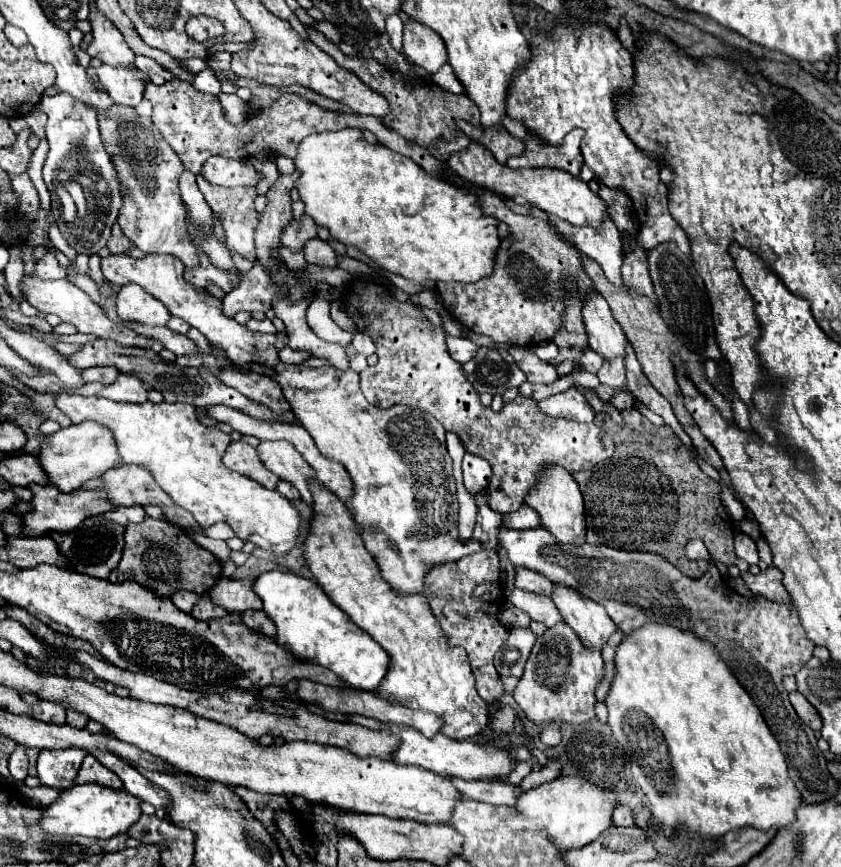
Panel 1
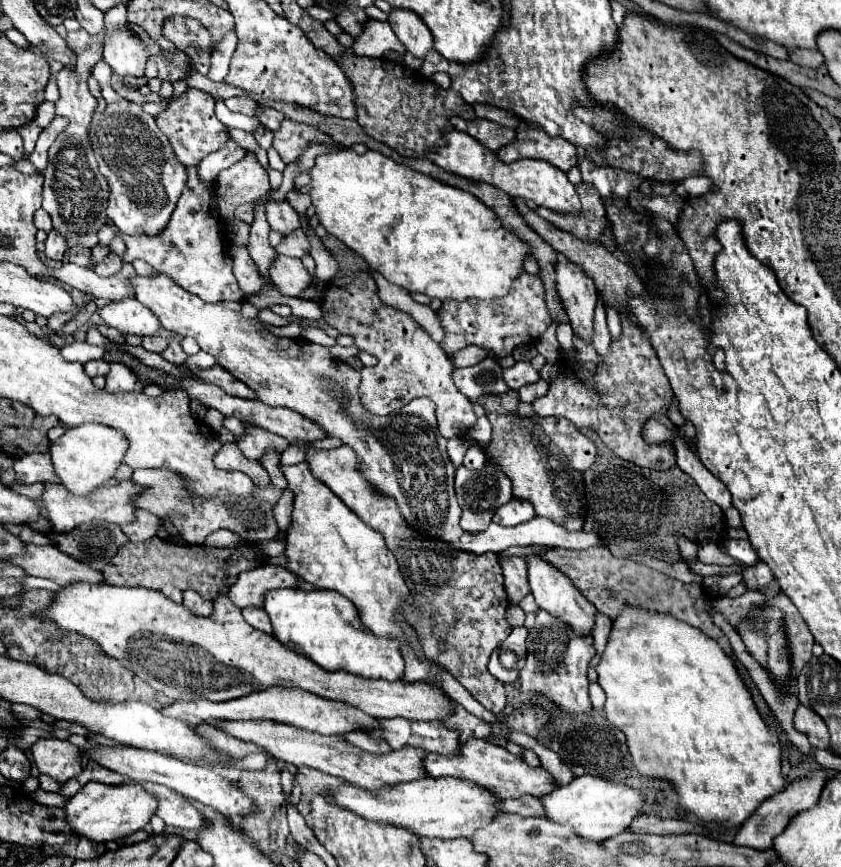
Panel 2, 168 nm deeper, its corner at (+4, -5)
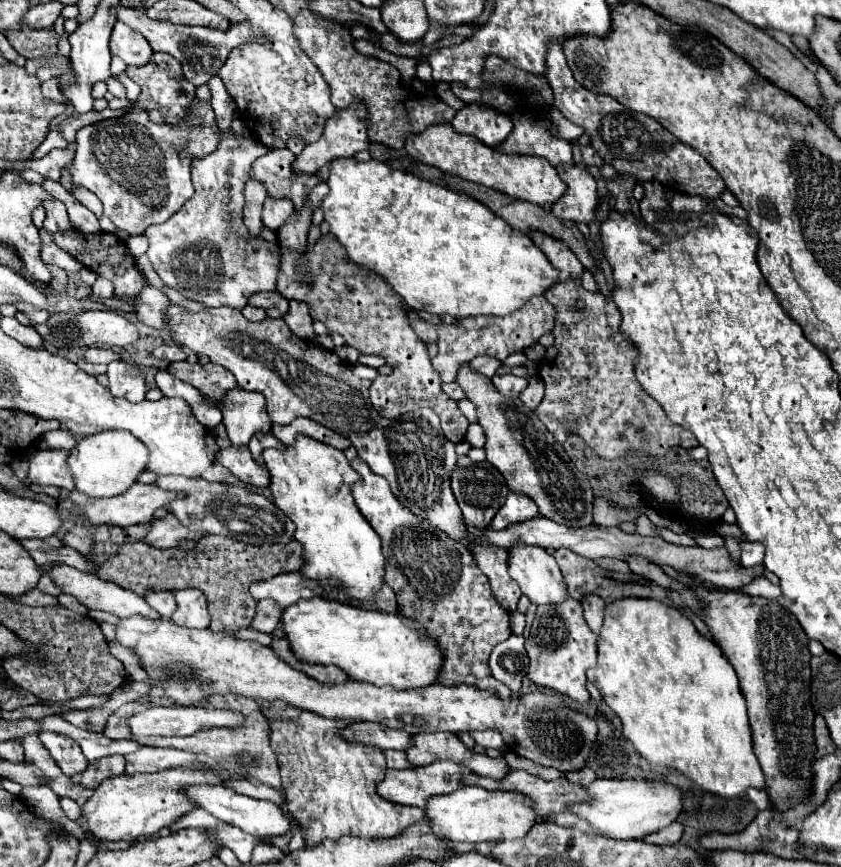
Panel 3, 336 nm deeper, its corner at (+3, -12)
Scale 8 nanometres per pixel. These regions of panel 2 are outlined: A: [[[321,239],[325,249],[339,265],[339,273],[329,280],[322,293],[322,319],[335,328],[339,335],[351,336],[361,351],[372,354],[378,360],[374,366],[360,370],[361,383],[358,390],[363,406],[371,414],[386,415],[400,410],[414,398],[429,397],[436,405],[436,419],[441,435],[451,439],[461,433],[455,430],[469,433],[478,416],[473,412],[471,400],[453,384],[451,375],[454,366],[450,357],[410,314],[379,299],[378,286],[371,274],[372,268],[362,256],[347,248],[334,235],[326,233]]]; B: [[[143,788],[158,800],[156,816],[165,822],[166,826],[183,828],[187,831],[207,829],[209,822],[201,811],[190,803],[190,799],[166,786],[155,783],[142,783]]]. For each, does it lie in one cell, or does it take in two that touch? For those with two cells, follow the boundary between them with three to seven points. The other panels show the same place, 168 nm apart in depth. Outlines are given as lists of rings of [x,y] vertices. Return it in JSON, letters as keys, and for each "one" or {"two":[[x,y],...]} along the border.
{"A":"one","B":"one"}

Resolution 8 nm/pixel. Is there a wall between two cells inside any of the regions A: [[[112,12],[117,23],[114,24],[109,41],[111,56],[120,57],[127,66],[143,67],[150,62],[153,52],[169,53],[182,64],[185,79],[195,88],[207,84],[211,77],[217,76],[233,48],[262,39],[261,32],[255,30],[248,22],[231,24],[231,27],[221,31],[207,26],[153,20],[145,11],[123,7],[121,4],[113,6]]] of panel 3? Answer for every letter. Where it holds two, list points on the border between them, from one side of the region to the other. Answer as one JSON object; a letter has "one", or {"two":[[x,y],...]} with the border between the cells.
{"A":{"two":[[117,21],[119,20],[137,30],[145,38],[153,51]]}}

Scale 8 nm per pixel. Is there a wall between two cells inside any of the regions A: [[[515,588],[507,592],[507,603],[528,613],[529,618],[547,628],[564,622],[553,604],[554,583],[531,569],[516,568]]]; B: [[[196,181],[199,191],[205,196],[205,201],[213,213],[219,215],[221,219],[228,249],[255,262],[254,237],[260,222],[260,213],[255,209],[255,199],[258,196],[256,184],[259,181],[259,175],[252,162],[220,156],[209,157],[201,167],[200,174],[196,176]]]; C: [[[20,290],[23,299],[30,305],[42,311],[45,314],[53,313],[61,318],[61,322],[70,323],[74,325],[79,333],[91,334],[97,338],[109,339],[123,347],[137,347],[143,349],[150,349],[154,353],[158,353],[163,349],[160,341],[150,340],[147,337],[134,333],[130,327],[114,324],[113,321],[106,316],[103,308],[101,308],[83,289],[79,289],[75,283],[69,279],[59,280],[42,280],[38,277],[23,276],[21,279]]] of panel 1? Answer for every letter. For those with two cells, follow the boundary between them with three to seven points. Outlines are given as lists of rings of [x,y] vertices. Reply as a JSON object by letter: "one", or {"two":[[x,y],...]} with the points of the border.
{"A":{"two":[[515,587],[517,586],[551,598]]},"B":{"two":[[199,175],[209,182],[223,186],[250,184],[255,186]]},"C":"one"}

